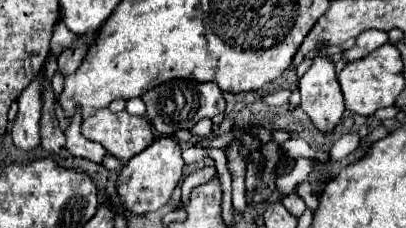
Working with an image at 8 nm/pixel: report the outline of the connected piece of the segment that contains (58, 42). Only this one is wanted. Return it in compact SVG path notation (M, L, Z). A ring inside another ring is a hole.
M58 22L56 24L56 30L52 34L52 40L50 40L50 52L54 52L58 56L64 48L68 48L68 46L74 44L74 38L76 36L62 22Z

